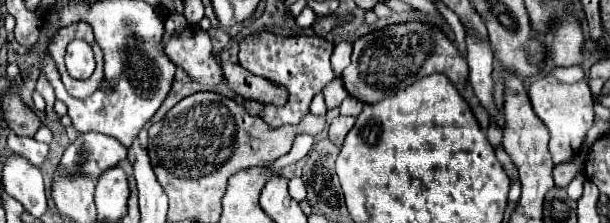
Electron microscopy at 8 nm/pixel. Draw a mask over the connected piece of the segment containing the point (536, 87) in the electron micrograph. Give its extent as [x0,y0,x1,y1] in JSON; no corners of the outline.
[528,76,594,166]

